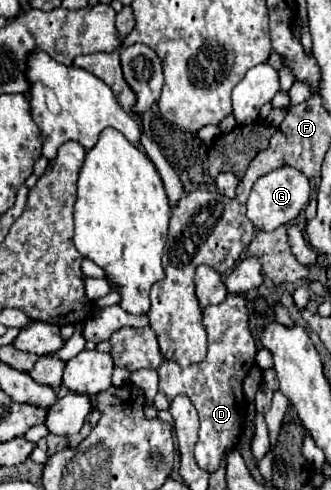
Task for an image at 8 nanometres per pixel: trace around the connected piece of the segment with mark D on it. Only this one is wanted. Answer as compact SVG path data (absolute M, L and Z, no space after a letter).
M230 294L222 304L204 308L204 328L208 332L208 356L200 364L180 368L172 360L164 360L158 368L160 392L174 400L178 394L190 398L200 414L200 440L194 448L194 456L200 468L214 472L222 460L226 448L238 442L244 424L244 394L242 380L254 366L256 344L248 330L248 310L242 296Z

